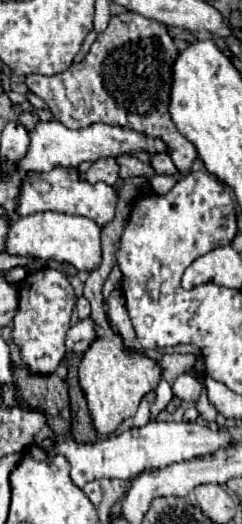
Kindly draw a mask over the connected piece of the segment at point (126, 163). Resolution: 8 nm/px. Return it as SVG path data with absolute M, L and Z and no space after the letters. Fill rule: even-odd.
M120 154L120 156L116 156L116 162L118 162L118 166L120 166L120 178L128 178L128 174L144 174L146 178L152 178L152 176L154 176L152 166L140 162L140 160L134 158L134 156Z

